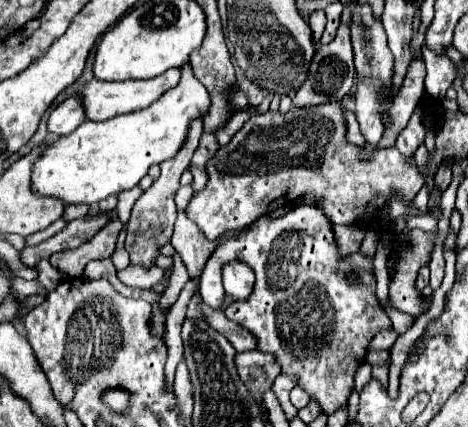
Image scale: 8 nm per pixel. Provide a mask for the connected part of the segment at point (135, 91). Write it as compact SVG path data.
M172 68L166 70L162 76L150 78L150 80L124 80L124 82L104 82L104 80L92 80L88 82L82 90L80 96L84 98L84 108L86 108L86 116L88 120L108 120L114 118L118 114L128 114L128 112L136 112L142 108L148 108L154 100L158 100L166 90L174 88L182 78L182 68Z

